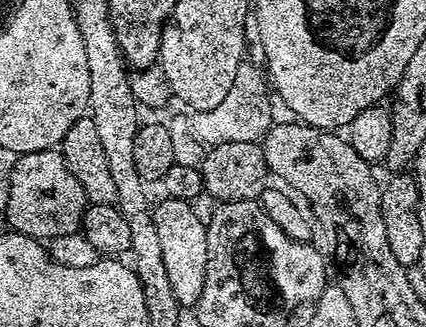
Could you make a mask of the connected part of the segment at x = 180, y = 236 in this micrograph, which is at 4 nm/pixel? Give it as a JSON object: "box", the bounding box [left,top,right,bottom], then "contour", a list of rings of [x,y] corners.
{"box":[154,198,206,304],"contour":[[[160,198],[156,203],[154,221],[159,230],[161,252],[167,265],[169,284],[174,287],[178,304],[197,304],[198,294],[204,289],[206,276],[206,229],[205,218],[193,211],[191,204],[184,200]]]}

